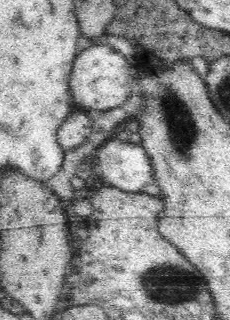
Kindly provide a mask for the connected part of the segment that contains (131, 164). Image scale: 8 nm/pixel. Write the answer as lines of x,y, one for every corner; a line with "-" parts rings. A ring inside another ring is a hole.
109,138
96,150
92,161
104,178
104,185
130,193
155,185
151,158
140,144

